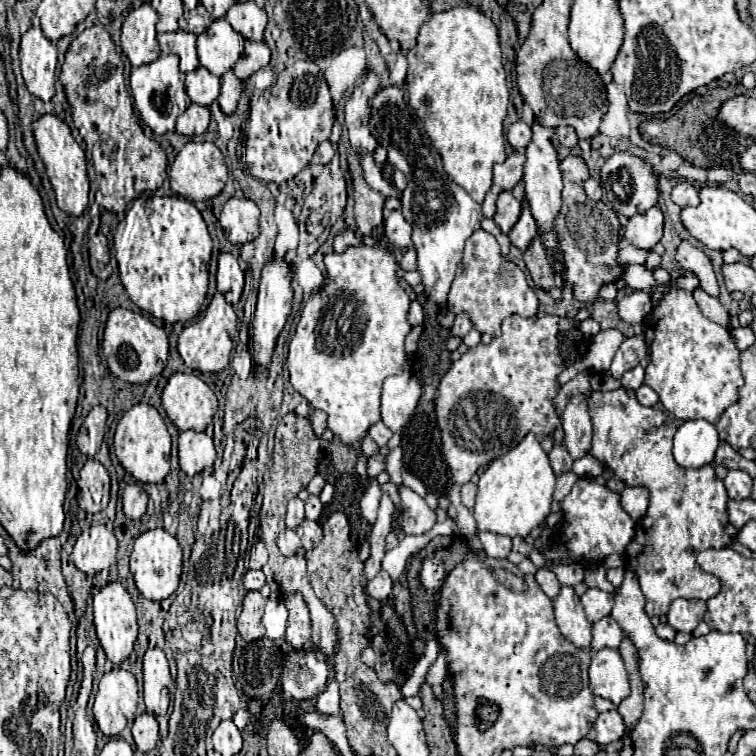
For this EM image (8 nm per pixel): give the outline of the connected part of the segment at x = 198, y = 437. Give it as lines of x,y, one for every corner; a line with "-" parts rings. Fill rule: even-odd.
205,430
179,432
178,450
180,450
180,454
178,454
180,470
188,476
194,476
194,474
202,472
204,468
210,468
216,460
213,439
206,436
-
198,458
200,458
200,462
198,462

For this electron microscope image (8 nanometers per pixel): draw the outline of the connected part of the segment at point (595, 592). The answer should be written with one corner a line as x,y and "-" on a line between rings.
588,588
584,594
582,594
582,606
584,606
584,612
586,612
586,618
590,622
596,622
604,616
610,614
612,606
614,606
614,600
608,592
600,590
600,588

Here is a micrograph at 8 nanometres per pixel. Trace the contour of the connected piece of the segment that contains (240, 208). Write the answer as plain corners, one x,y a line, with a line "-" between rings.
234,196
222,208
220,226
224,228
224,236
232,244
242,246
258,238
258,218
260,210
252,200

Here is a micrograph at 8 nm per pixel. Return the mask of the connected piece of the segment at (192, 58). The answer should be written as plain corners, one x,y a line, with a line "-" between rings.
170,32
170,34
158,34
158,44
162,54
176,54
180,56
180,72
192,72
200,66
196,56
196,36
190,32

